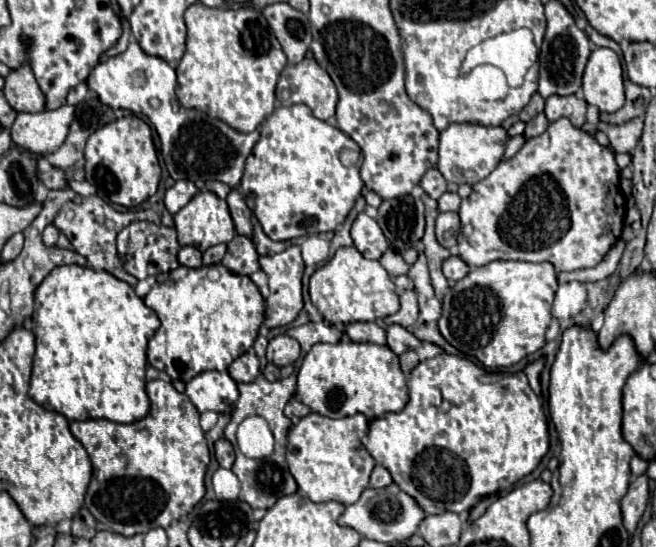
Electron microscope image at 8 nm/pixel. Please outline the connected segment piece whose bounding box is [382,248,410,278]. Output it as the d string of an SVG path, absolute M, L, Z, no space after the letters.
M392 248L384 254L384 258L382 258L382 266L384 266L394 278L400 276L400 274L408 274L408 270L410 270L410 264L404 262L404 258L402 258L398 252L394 252Z

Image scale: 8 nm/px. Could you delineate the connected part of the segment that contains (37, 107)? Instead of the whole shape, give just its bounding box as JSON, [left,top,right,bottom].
[4,64,44,112]

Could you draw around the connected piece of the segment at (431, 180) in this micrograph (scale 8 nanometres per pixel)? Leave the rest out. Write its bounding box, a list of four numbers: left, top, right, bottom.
[420,168,446,200]

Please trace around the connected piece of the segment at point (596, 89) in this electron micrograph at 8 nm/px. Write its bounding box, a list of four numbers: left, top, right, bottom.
[582,48,624,112]

